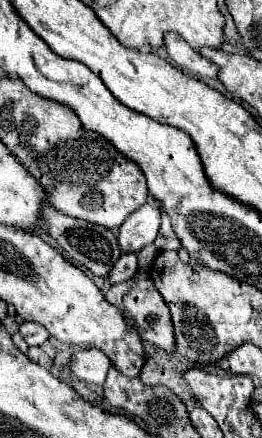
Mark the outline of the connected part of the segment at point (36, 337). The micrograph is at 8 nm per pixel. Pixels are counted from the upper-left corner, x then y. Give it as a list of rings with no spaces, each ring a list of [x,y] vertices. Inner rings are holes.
[[[23,322],[19,326],[19,332],[23,336],[23,340],[29,344],[29,346],[41,346],[49,336],[47,336],[47,330],[39,324],[31,324],[31,322]]]

